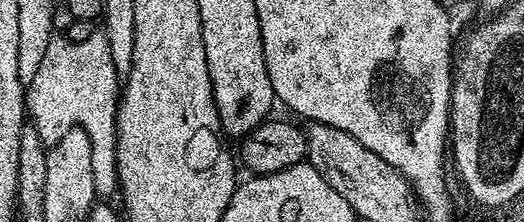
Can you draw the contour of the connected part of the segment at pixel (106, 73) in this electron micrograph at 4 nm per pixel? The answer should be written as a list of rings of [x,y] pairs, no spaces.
[[[97,30],[85,41],[54,38],[46,46],[46,54],[32,81],[26,86],[26,116],[45,146],[58,142],[72,128],[80,128],[90,138],[94,158],[94,186],[97,197],[112,198],[118,192],[116,178],[116,108],[120,105],[122,77],[116,73],[110,42]]]

